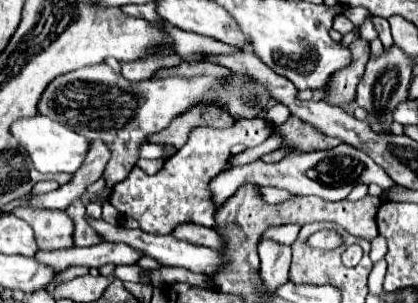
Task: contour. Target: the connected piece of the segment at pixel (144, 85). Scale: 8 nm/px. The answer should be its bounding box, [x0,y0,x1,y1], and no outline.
[38,64,274,188]

